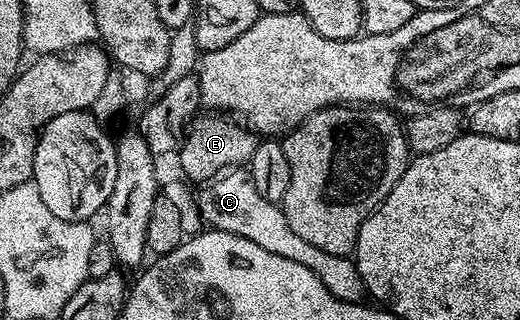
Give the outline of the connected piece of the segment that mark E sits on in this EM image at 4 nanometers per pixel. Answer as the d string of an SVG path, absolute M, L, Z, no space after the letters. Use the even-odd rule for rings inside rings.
M209 111L204 115L206 117L197 115L193 118L179 150L182 171L196 183L205 183L228 170L248 166L259 140L254 130L232 116L217 111Z

